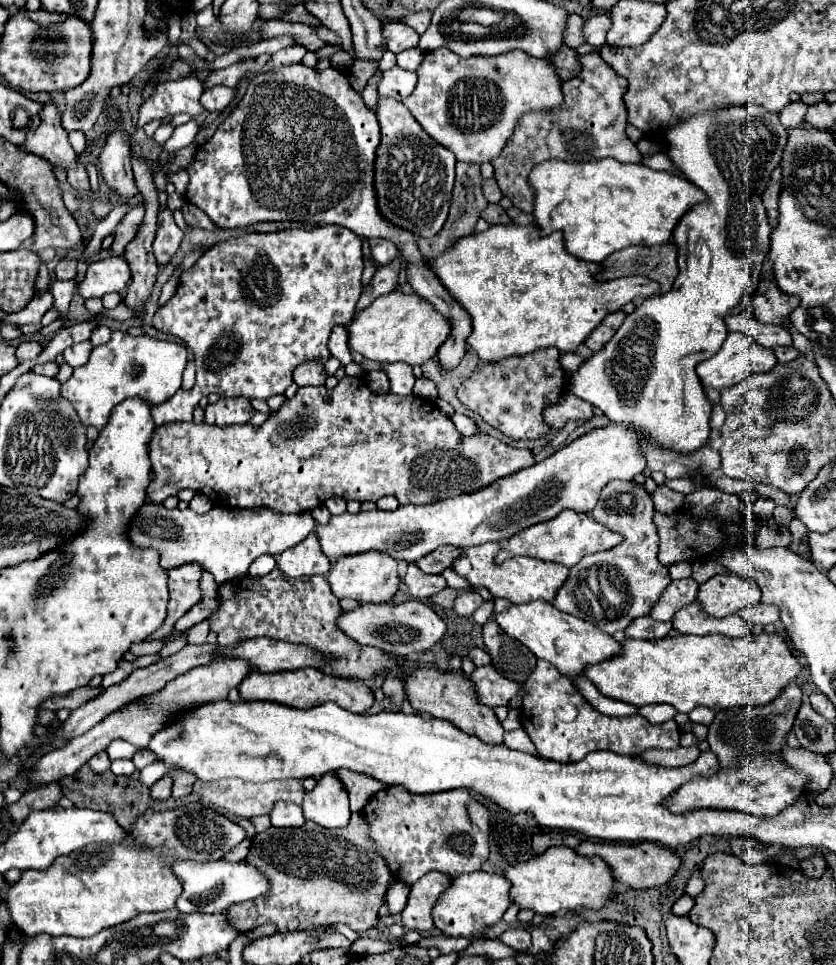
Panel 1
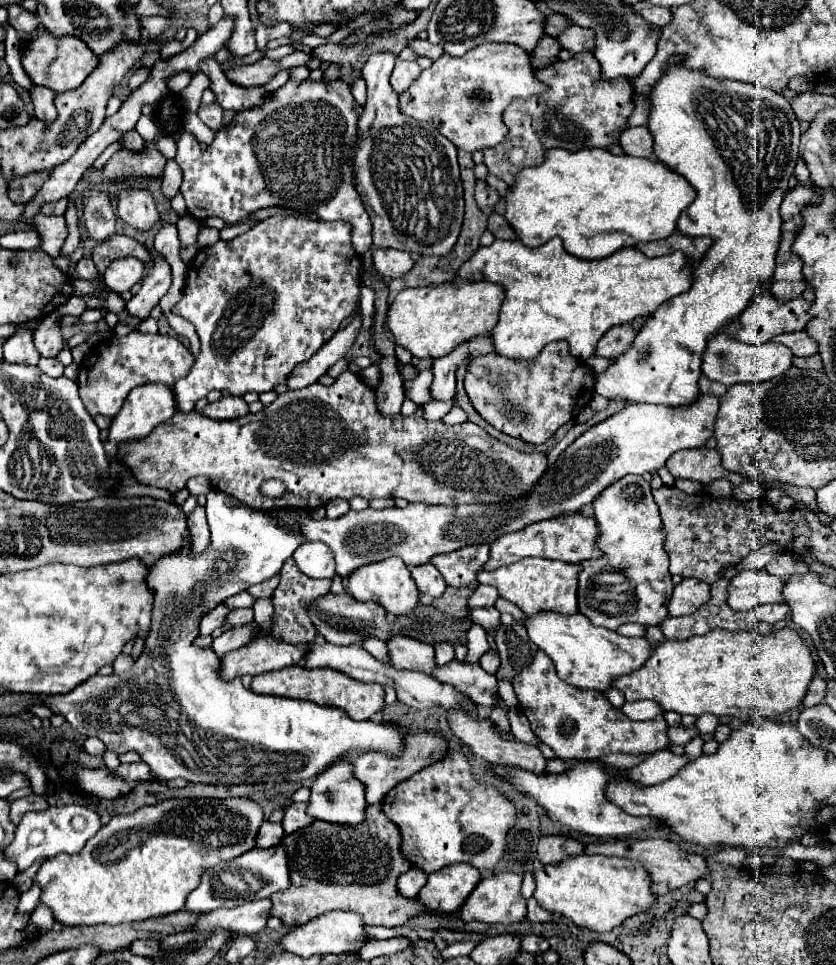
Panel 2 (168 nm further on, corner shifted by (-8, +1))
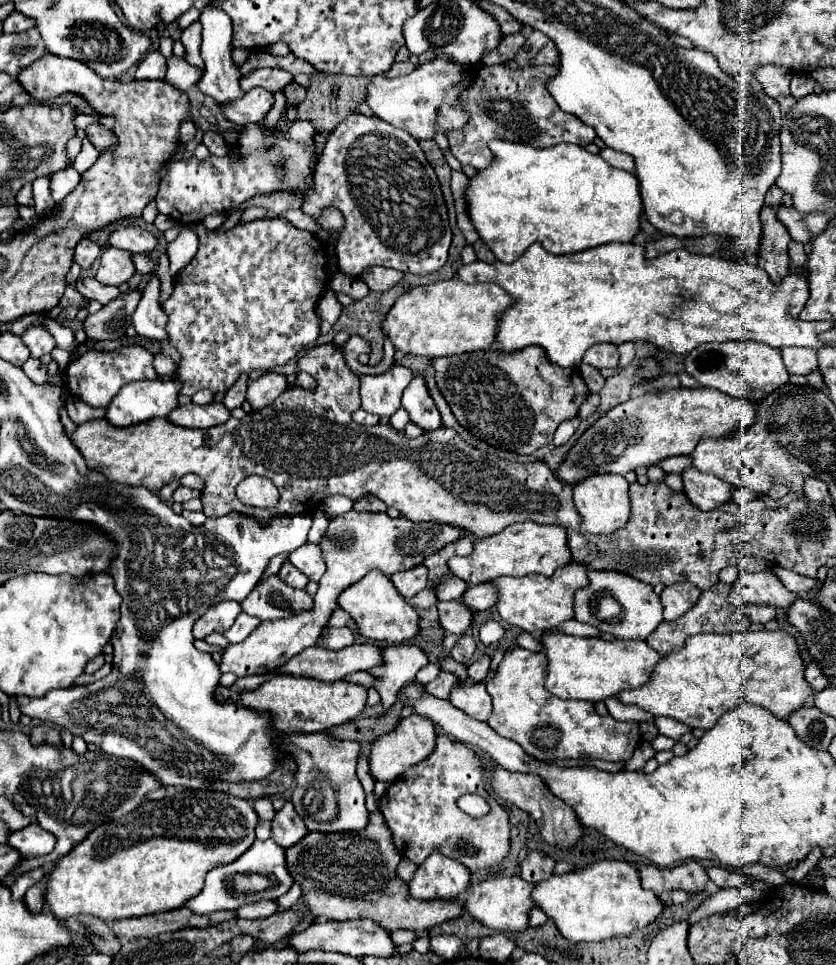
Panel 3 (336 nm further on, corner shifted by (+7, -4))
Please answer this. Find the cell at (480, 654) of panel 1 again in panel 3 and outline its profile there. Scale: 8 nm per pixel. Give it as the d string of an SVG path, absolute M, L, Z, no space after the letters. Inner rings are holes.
M479 656L479 658L467 668L467 672L469 672L469 678L471 678L471 680L481 682L481 680L487 678L489 668L491 668L491 658L489 658L489 656Z

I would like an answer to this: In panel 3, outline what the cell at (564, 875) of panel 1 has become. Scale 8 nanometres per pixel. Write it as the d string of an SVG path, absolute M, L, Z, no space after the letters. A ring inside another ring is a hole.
M601 860L577 872L551 876L537 884L533 898L571 942L601 942L607 938L629 936L657 920L665 910L665 904L655 892L641 888L639 870L623 860Z

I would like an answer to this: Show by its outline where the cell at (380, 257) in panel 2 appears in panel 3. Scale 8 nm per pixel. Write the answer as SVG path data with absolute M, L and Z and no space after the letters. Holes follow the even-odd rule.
M379 266L379 268L369 268L369 272L365 272L365 276L361 276L361 280L369 286L369 290L385 292L403 280L403 272L397 272L391 268L387 270L387 268Z

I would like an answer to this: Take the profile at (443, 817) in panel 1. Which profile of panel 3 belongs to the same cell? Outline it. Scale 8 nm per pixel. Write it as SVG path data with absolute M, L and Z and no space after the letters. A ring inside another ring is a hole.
M437 736L435 750L415 768L409 768L391 782L379 802L397 850L417 864L441 850L443 856L465 864L471 872L499 864L511 848L509 816L487 790L483 792L483 772L485 764L471 748L449 736ZM467 792L483 796L489 802L491 812L481 818L465 816L465 812L457 808L457 796Z

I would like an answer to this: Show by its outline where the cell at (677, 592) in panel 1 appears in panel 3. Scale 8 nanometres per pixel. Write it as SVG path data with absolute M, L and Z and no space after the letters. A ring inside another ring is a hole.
M677 582L667 586L661 592L665 620L675 620L681 614L685 614L699 600L699 596L701 596L701 590L689 582Z

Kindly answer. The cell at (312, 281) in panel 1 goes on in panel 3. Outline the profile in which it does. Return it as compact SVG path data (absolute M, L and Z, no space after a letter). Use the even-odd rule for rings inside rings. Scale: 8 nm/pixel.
M283 218L253 220L237 224L231 230L207 230L203 224L195 224L193 230L199 236L199 250L175 276L175 290L163 304L163 310L169 316L169 342L181 352L177 378L183 382L181 394L187 396L193 396L203 388L209 388L213 394L227 392L241 372L251 372L255 368L267 372L271 366L285 364L313 344L319 336L315 306L329 286L323 244L315 234L299 230Z

